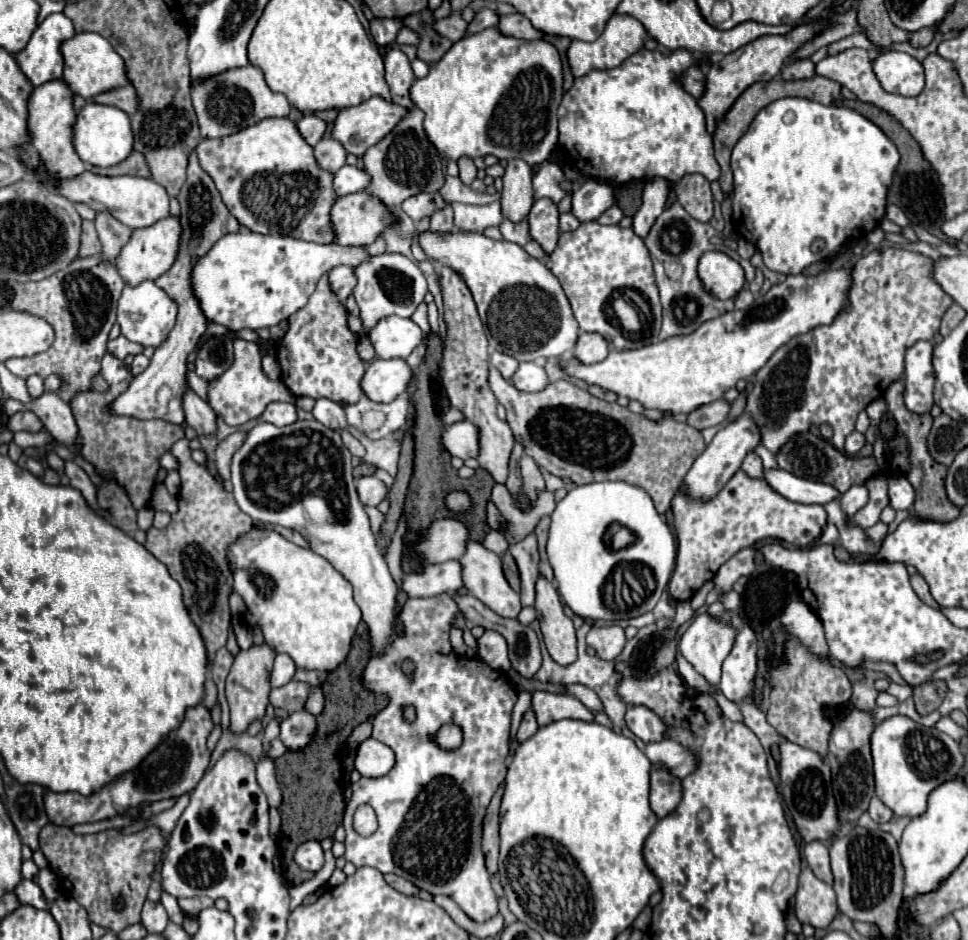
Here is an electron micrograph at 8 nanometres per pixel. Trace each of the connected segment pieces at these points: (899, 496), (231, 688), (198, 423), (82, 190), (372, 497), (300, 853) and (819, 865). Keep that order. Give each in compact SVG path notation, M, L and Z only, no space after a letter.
M905 476L889 478L889 500L895 510L909 510L915 502L915 490Z
M251 646L247 652L241 650L235 656L235 662L231 666L231 672L227 676L227 684L225 684L225 694L227 694L227 702L231 708L231 726L229 730L233 734L243 734L247 732L249 724L255 720L261 720L265 716L265 708L269 704L269 674L271 674L271 666L273 666L273 658L275 652L269 650L269 646Z
M185 390L183 394L183 412L185 422L197 430L197 434L209 434L215 430L215 414L211 406L199 398L193 390Z
M85 172L73 180L59 182L55 186L59 194L69 198L71 202L85 202L89 204L95 212L101 210L111 210L117 220L127 224L129 228L145 228L155 224L161 218L169 216L169 196L165 188L151 178L137 178L137 176L115 176L115 178L105 178L99 174Z
M363 476L357 480L357 494L365 506L377 506L387 496L387 488L375 476Z
M317 840L311 842L303 842L297 852L295 852L295 862L303 868L303 870L311 870L311 872L319 872L323 866L323 848Z
M809 842L805 844L803 848L803 856L807 860L807 866L813 870L813 874L831 884L833 882L833 874L831 874L831 868L829 868L829 848L821 842Z

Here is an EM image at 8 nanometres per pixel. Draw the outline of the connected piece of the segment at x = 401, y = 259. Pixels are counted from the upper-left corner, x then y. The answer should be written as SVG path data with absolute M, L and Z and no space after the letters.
M393 252L369 256L369 260L355 266L355 278L357 286L353 288L353 296L361 310L361 322L365 328L393 314L409 318L415 312L415 308L423 302L423 296L427 292L427 282L419 266L413 260L405 258L403 254L393 254Z

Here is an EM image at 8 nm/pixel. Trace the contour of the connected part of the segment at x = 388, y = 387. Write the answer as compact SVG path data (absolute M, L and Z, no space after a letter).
M375 358L361 378L361 390L373 402L393 402L411 382L411 368L405 360Z

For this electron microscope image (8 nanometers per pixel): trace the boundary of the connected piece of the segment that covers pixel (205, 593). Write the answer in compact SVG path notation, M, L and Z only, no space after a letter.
M187 438L177 440L169 452L179 462L177 468L181 476L181 490L177 494L179 510L171 516L167 528L147 530L145 548L157 560L161 560L169 568L171 576L181 584L185 606L193 622L201 630L201 636L209 652L209 660L213 660L215 652L227 642L227 628L231 620L227 604L227 598L231 594L231 574L225 550L229 542L235 542L241 534L249 532L255 526L255 522L245 512L239 510L239 506L233 502L233 494L225 492L205 466L191 460Z

